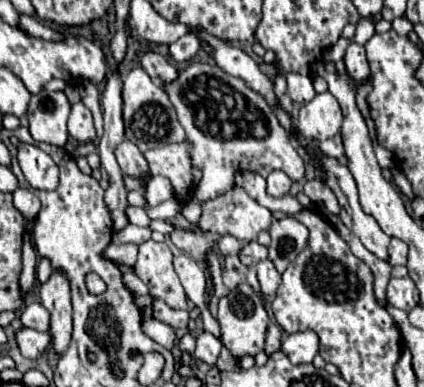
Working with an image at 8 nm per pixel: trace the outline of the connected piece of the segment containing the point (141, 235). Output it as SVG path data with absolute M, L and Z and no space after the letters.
M127 226L127 230L121 234L119 242L135 242L141 244L143 240L147 240L151 236L149 228L139 228L139 226Z

